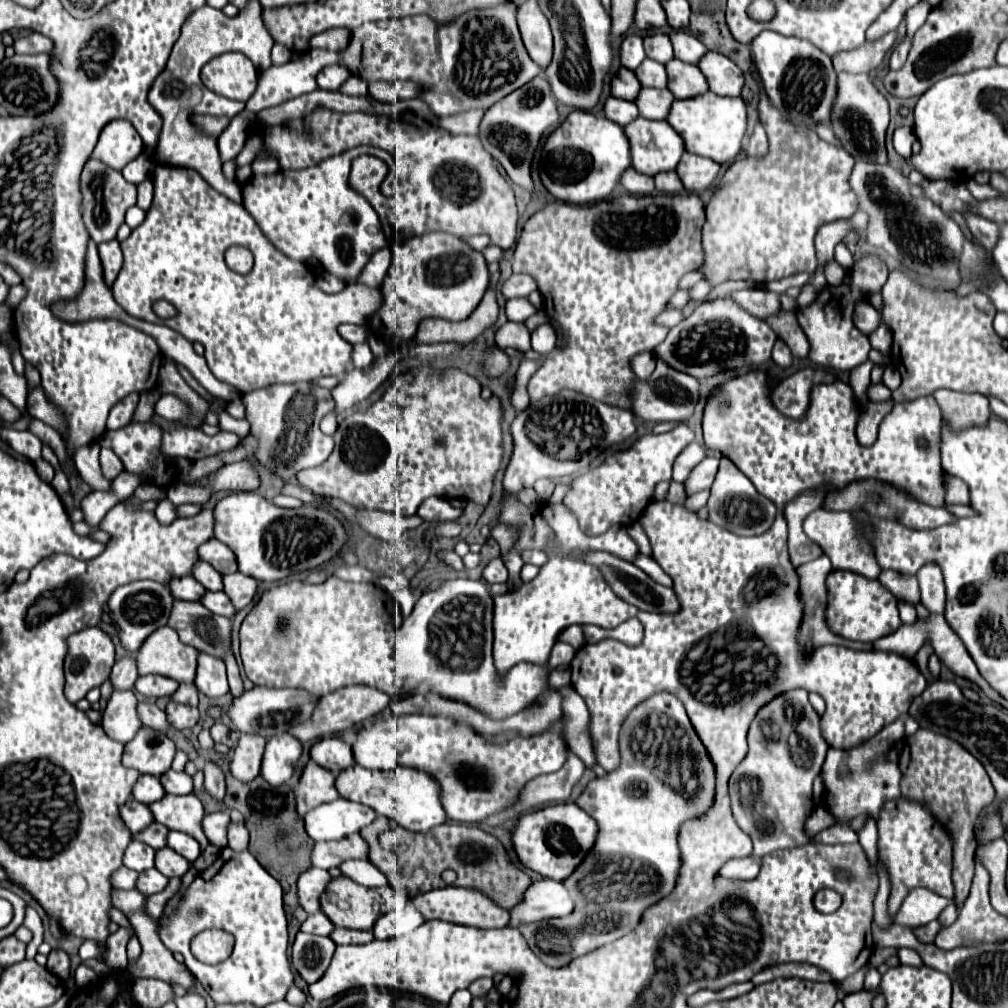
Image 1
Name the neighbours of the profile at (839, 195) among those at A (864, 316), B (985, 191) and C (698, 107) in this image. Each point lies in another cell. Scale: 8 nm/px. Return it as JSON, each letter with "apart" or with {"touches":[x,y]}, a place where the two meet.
{"A":"apart","B":"apart","C":{"touches":[734,159]}}

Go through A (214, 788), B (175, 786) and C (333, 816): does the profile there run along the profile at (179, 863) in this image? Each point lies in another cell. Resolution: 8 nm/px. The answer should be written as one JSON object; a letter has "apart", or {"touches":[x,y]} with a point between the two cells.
{"A":"apart","B":"apart","C":"apart"}

